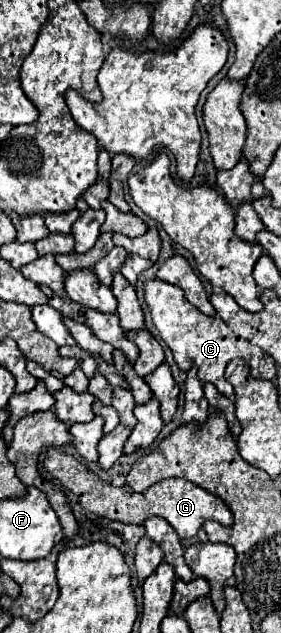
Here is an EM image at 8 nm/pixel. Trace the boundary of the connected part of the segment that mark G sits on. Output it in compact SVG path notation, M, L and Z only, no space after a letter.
M48 449L46 459L44 459L44 469L54 479L58 479L64 487L68 487L78 497L80 505L86 511L112 519L112 521L142 525L146 517L162 517L176 529L180 539L192 539L202 527L202 523L206 521L218 521L224 527L232 525L232 513L226 507L226 503L220 497L208 493L206 489L186 479L164 479L164 481L154 483L146 493L134 493L128 487L114 487L114 485L100 481L98 475L92 473L86 465L82 465L78 459L74 459L72 455L66 455L60 449Z

